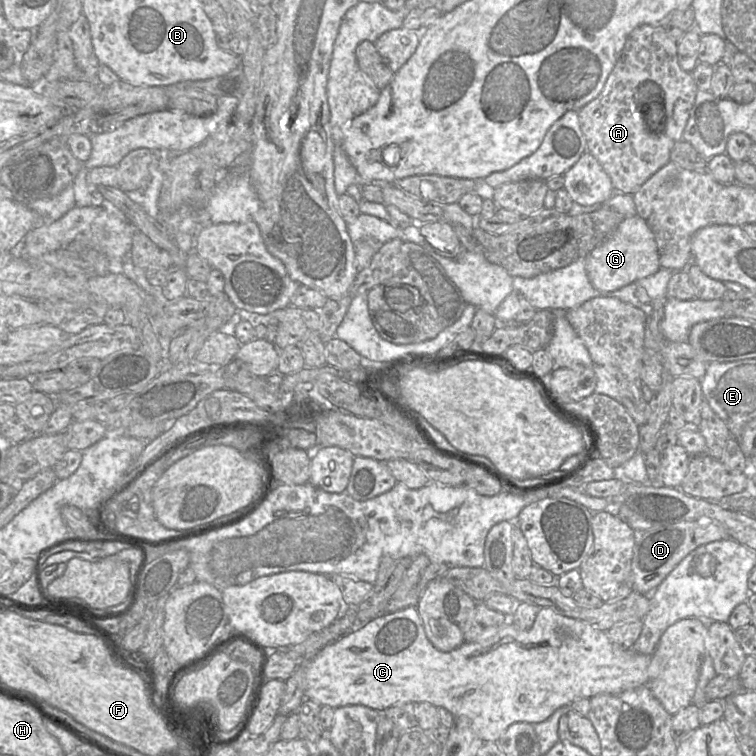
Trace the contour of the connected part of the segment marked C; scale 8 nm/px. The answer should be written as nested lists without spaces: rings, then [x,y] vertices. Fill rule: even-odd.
[[[410,606],[397,612],[385,614],[368,622],[363,627],[349,632],[338,640],[328,644],[317,655],[307,661],[305,673],[305,698],[314,701],[320,706],[338,708],[350,705],[362,705],[373,710],[383,711],[395,705],[406,703],[428,702],[436,707],[443,707],[454,717],[467,717],[475,734],[483,741],[496,742],[498,738],[513,723],[526,722],[537,724],[549,718],[557,709],[571,704],[574,700],[591,698],[598,694],[617,695],[648,683],[648,667],[651,656],[636,653],[632,649],[623,649],[615,645],[602,631],[589,623],[578,619],[563,616],[548,607],[540,608],[531,628],[521,630],[509,623],[497,628],[487,628],[475,642],[464,642],[458,648],[443,652],[436,649],[425,634],[425,630],[415,606]]]

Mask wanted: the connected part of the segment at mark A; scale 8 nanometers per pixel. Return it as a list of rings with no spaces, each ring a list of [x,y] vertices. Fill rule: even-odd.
[[[641,25],[630,32],[601,93],[578,111],[587,152],[609,176],[615,192],[633,195],[655,172],[670,162],[671,149],[682,140],[697,92],[691,73],[679,66],[677,43],[662,26]]]

